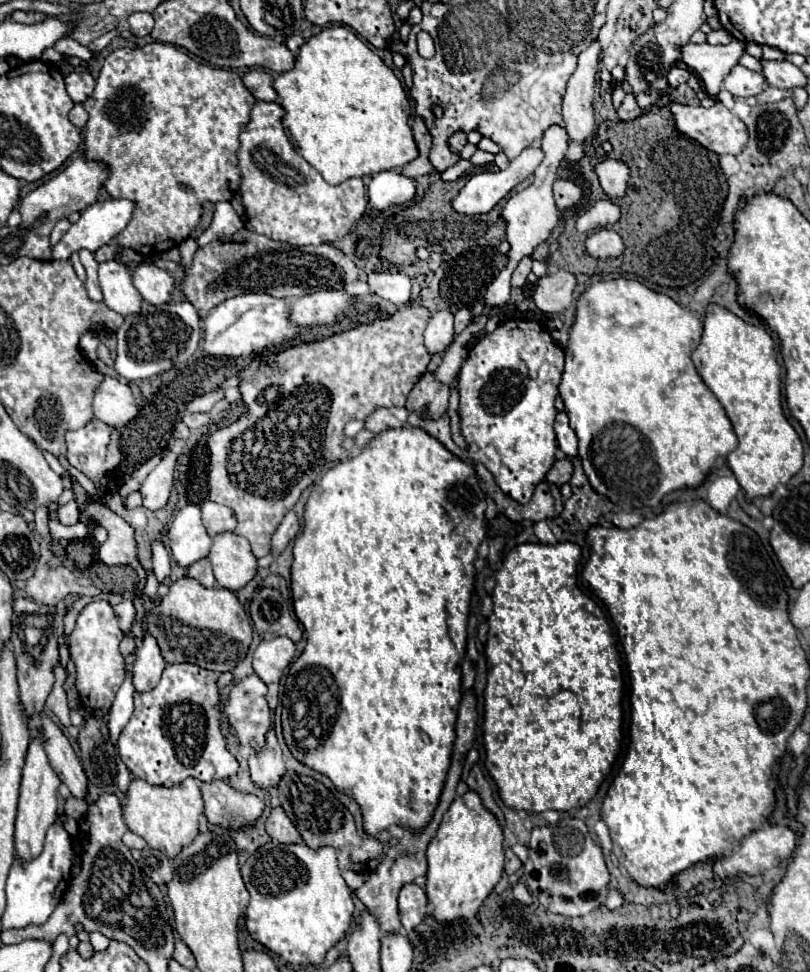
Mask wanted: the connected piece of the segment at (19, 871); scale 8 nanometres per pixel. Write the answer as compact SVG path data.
M53 823L47 831L43 851L35 859L15 857L9 879L7 879L7 907L3 913L3 929L23 929L29 925L43 925L55 911L57 903L63 899L71 881L71 837L61 827Z

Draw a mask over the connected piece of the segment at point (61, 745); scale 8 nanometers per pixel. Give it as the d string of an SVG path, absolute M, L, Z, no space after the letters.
M43 713L43 717L39 717L39 721L27 721L27 725L31 731L35 731L35 729L39 729L39 725L43 725L43 731L47 733L47 755L49 755L49 761L51 761L55 773L69 787L73 797L85 799L87 797L87 777L83 773L79 757L75 755L71 743L63 735L63 731L45 713Z

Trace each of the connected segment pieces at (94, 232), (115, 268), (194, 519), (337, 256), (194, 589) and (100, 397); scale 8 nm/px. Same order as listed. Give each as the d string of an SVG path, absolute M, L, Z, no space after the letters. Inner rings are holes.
M109 199L109 201L97 201L89 205L85 211L81 211L79 221L73 223L71 229L63 235L63 239L53 247L53 259L67 261L79 249L97 251L101 245L107 245L117 233L121 233L127 227L127 223L133 217L133 209L135 209L135 203L129 199Z
M105 261L99 265L99 285L103 291L103 301L109 309L119 315L135 315L145 303L141 293L131 281L131 271L119 261Z
M187 505L173 515L167 531L167 543L177 565L189 567L207 557L211 541L213 539L201 521L201 509L197 505Z
M243 231L245 239L241 241L211 241L195 253L193 265L185 271L183 293L199 309L199 315L205 317L213 307L225 299L243 295L243 293L269 293L273 297L295 299L301 295L315 293L319 289L343 289L347 283L357 281L357 265L337 247L323 245L305 245L293 247L289 243L271 241L253 231Z
M189 577L171 583L169 595L163 597L161 605L151 607L145 629L159 641L167 663L191 661L217 673L233 671L245 659L253 637L251 619L233 591L207 589Z
M105 377L103 385L99 385L93 401L95 417L115 429L125 427L135 415L139 413L139 407L135 403L135 395L129 389L127 383L121 383L119 379Z

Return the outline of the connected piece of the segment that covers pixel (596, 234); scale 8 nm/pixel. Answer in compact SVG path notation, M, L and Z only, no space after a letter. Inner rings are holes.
M597 229L593 231L585 241L587 255L595 259L607 259L607 257L619 257L625 251L623 239L613 229Z

